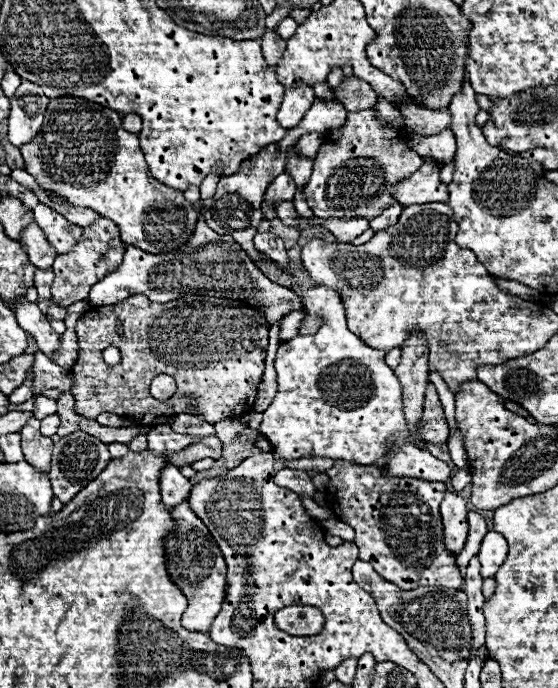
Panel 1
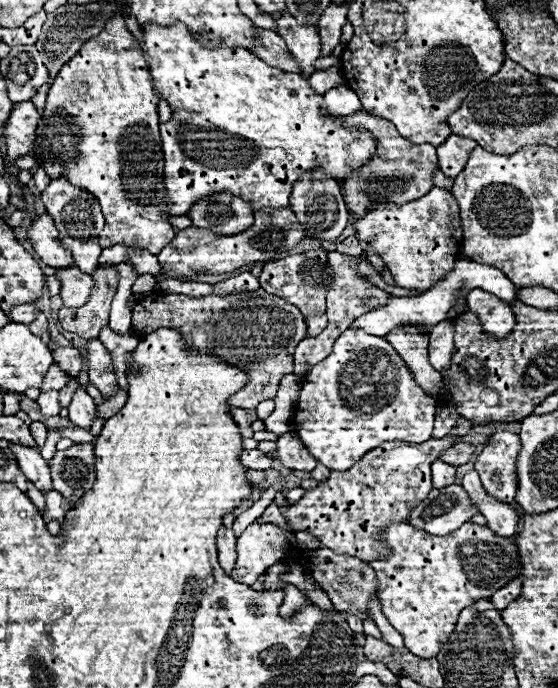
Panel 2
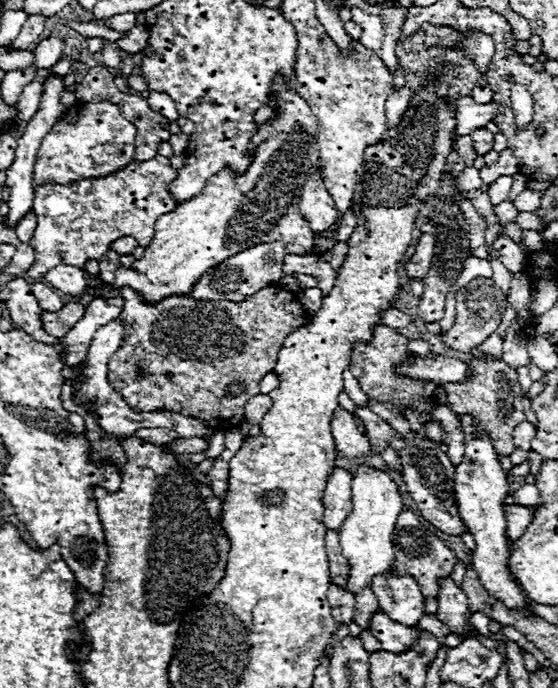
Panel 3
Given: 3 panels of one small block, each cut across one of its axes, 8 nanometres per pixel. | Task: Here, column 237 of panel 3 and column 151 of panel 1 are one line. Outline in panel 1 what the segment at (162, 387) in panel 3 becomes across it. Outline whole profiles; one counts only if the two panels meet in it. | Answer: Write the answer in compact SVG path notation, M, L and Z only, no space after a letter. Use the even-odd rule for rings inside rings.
M144 294L126 298L124 302L92 308L76 322L78 336L78 360L72 368L72 390L70 394L76 400L76 414L96 420L102 412L112 412L124 418L130 418L142 426L168 424L174 414L188 412L192 406L186 394L196 394L196 412L204 416L206 422L214 424L222 418L238 418L252 410L258 384L264 372L264 358L268 346L268 328L264 326L264 314L256 312L250 306L244 306L236 300L224 300L214 296L190 294L172 302L150 302ZM116 320L122 322L122 334L116 330ZM108 346L118 346L122 352L122 362L116 366L104 364L102 350ZM158 374L170 374L176 380L176 394L166 402L156 402L150 396L150 382Z

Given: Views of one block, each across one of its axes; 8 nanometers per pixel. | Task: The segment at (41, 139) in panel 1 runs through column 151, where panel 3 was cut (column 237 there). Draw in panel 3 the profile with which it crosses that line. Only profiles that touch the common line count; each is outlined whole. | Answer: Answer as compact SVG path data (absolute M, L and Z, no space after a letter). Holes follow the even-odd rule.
M276 74L270 86L270 96L272 102L276 104L276 116L274 120L264 122L258 132L254 134L252 142L250 142L250 150L252 150L252 162L248 166L248 170L244 174L236 174L230 168L220 170L214 178L210 178L206 190L202 194L198 194L196 198L178 204L172 214L164 214L162 218L158 218L154 230L154 240L150 246L146 246L144 256L136 262L136 268L120 268L116 272L116 280L114 284L124 284L132 290L136 290L138 294L142 294L142 298L146 302L160 302L166 296L176 296L176 294L184 294L190 290L190 286L194 286L194 282L212 266L220 264L222 260L226 260L228 256L252 248L256 244L264 244L264 242L282 242L284 248L292 254L310 254L312 252L312 228L308 224L308 220L300 214L300 196L302 196L302 186L304 182L310 178L310 170L316 170L322 176L322 166L320 166L320 150L316 144L316 130L318 130L318 118L310 112L310 106L304 102L304 98L300 98L300 94L294 88L292 78L284 80L282 74Z

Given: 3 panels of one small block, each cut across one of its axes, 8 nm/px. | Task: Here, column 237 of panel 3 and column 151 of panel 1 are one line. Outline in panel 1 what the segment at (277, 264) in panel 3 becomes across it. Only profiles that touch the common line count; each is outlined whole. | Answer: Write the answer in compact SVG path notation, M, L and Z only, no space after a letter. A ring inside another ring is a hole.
M202 214L188 244L176 248L174 252L148 254L140 248L128 246L122 264L92 286L88 302L92 306L106 306L122 302L124 298L134 294L146 294L148 300L154 302L170 302L190 294L216 294L218 298L236 298L246 306L256 306L256 310L262 310L266 324L274 324L284 316L280 320L280 342L294 338L298 334L302 318L306 316L304 312L294 312L304 310L304 306L290 288L270 282L256 268L256 264L248 264L248 254L238 248L234 238L220 236L212 228L208 228Z

